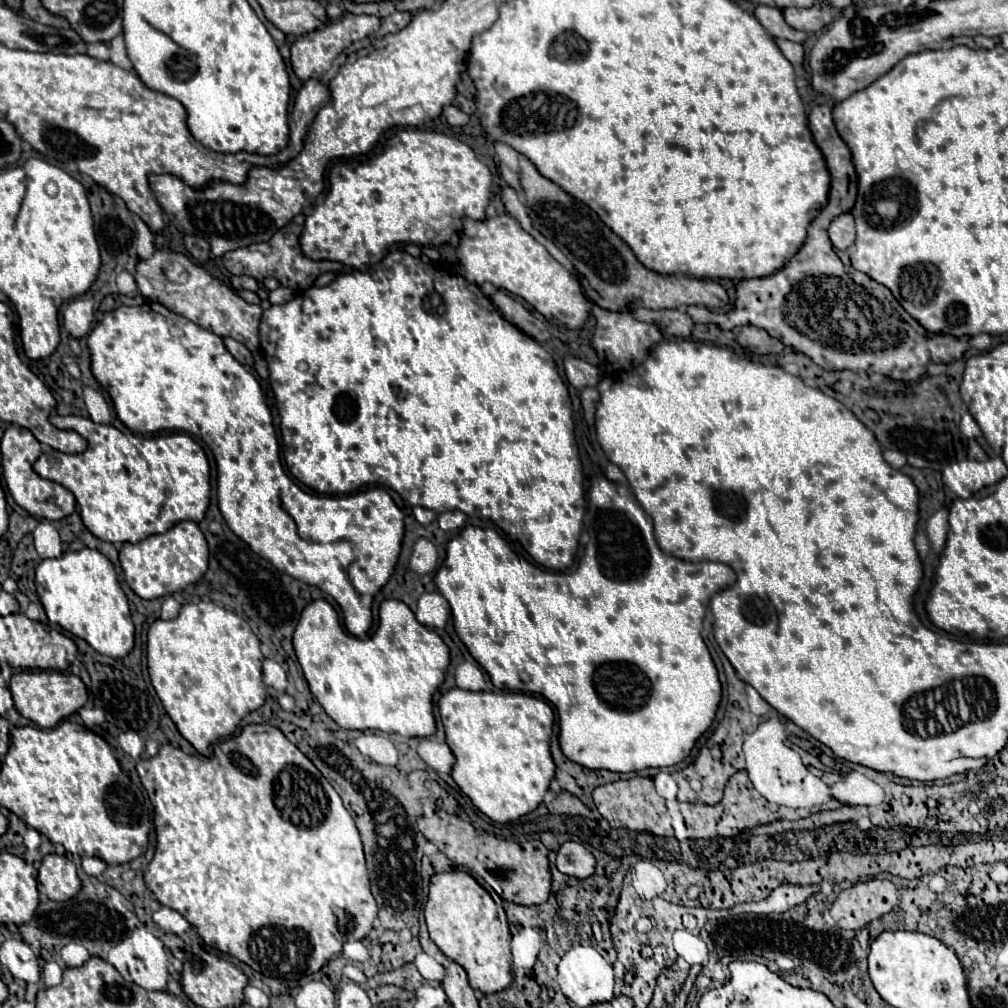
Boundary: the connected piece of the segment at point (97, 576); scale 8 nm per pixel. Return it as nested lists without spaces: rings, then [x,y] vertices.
[[[82,548],[78,552],[68,550],[58,558],[46,558],[38,564],[34,582],[36,582],[38,598],[40,598],[44,612],[52,624],[60,624],[70,634],[84,638],[96,652],[112,656],[112,658],[122,658],[132,650],[132,646],[134,646],[134,624],[130,618],[128,600],[126,600],[126,596],[118,584],[116,570],[114,570],[112,562],[102,552]]]

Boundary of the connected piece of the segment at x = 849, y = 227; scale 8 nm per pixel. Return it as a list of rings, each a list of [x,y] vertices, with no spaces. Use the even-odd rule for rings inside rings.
[[[846,212],[842,216],[836,216],[828,226],[828,236],[830,236],[830,242],[834,248],[840,248],[840,250],[848,248],[856,236],[852,214]]]

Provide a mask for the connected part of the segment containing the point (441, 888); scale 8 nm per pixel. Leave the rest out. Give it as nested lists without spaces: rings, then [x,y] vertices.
[[[452,870],[452,872],[442,872],[434,874],[430,880],[430,894],[428,902],[424,906],[424,918],[428,924],[430,938],[434,944],[454,962],[458,962],[470,980],[470,986],[474,990],[480,990],[482,994],[492,994],[500,992],[512,982],[512,960],[510,960],[510,928],[504,909],[494,904],[492,896],[468,874],[462,870]]]

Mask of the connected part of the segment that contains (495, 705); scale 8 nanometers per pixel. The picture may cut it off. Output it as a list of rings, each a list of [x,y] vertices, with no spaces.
[[[452,688],[438,700],[446,730],[446,744],[456,756],[452,778],[472,804],[492,822],[506,824],[532,812],[544,798],[554,778],[550,734],[552,708],[522,692],[473,692]]]

